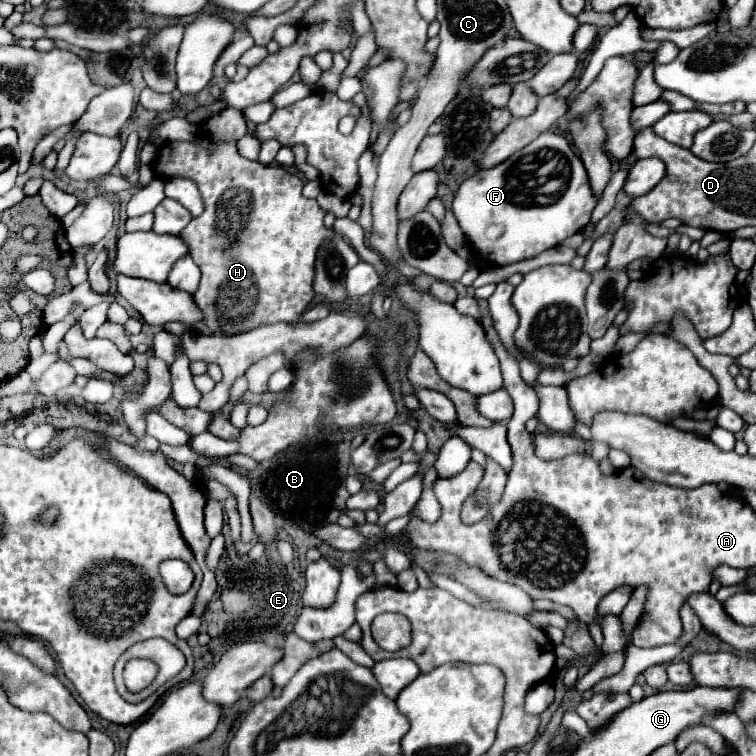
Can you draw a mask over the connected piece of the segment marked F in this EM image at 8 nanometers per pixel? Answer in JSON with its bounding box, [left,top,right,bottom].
[453,132,597,266]

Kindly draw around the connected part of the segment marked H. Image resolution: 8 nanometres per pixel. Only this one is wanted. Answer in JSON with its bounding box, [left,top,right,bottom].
[152,140,331,334]

